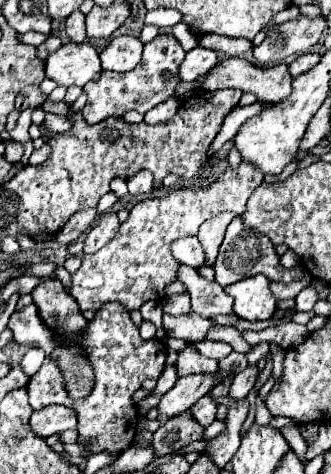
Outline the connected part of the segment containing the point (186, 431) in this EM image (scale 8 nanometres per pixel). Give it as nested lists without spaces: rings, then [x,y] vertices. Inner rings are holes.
[[[185,410],[183,414],[177,414],[177,416],[169,418],[153,434],[155,456],[177,452],[183,446],[187,446],[187,444],[191,444],[195,440],[201,440],[203,432],[205,432],[205,428],[201,428],[201,424],[197,424],[197,420],[193,420],[191,412]]]

